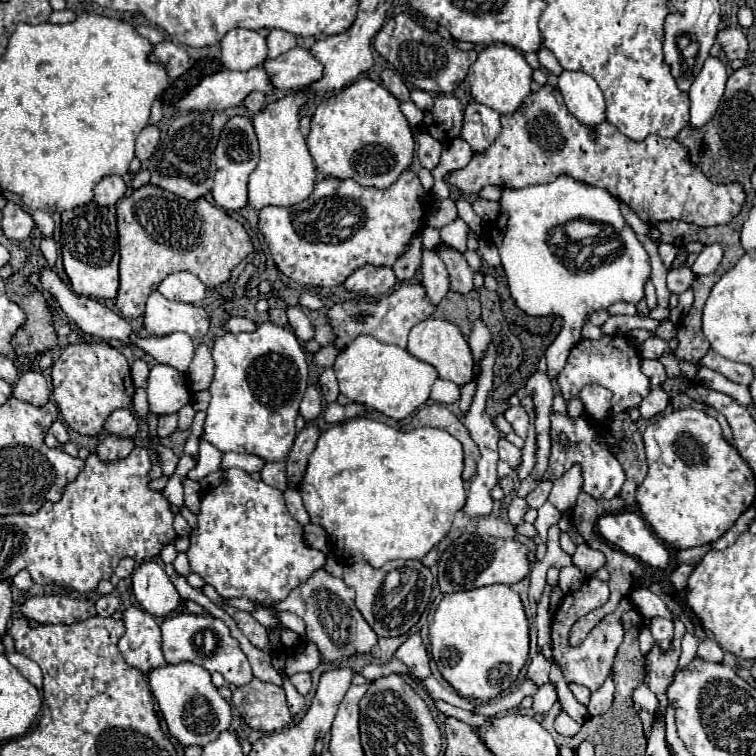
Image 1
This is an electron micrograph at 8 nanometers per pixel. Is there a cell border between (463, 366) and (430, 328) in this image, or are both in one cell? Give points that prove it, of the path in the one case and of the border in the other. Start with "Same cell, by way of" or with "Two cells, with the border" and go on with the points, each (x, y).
Same cell, by way of (446, 341)

